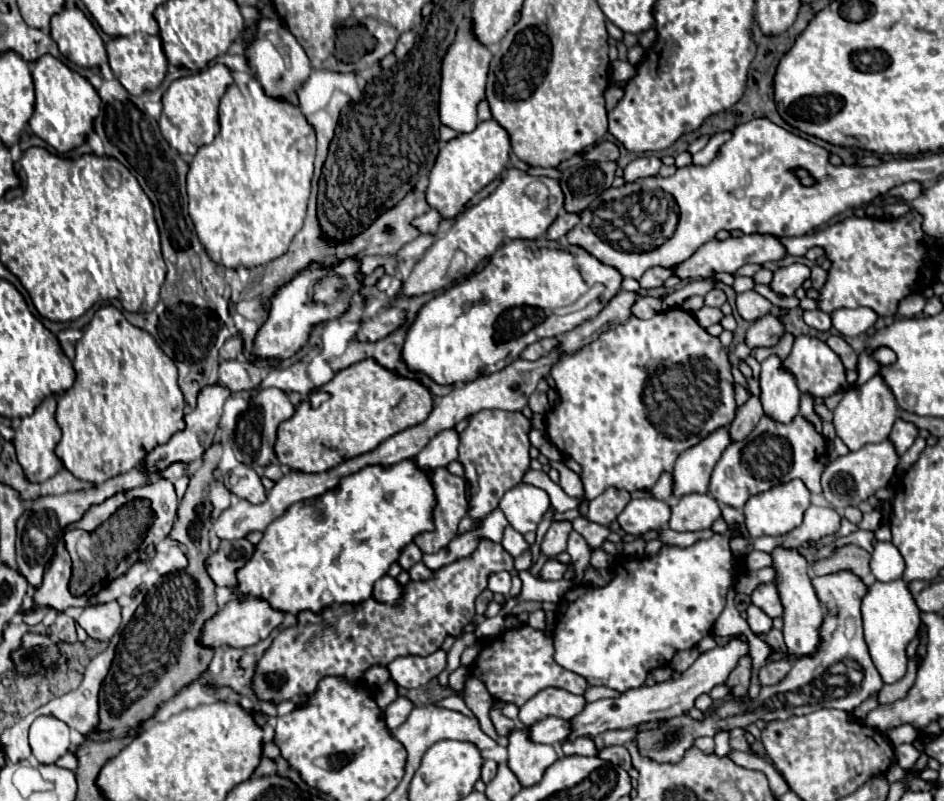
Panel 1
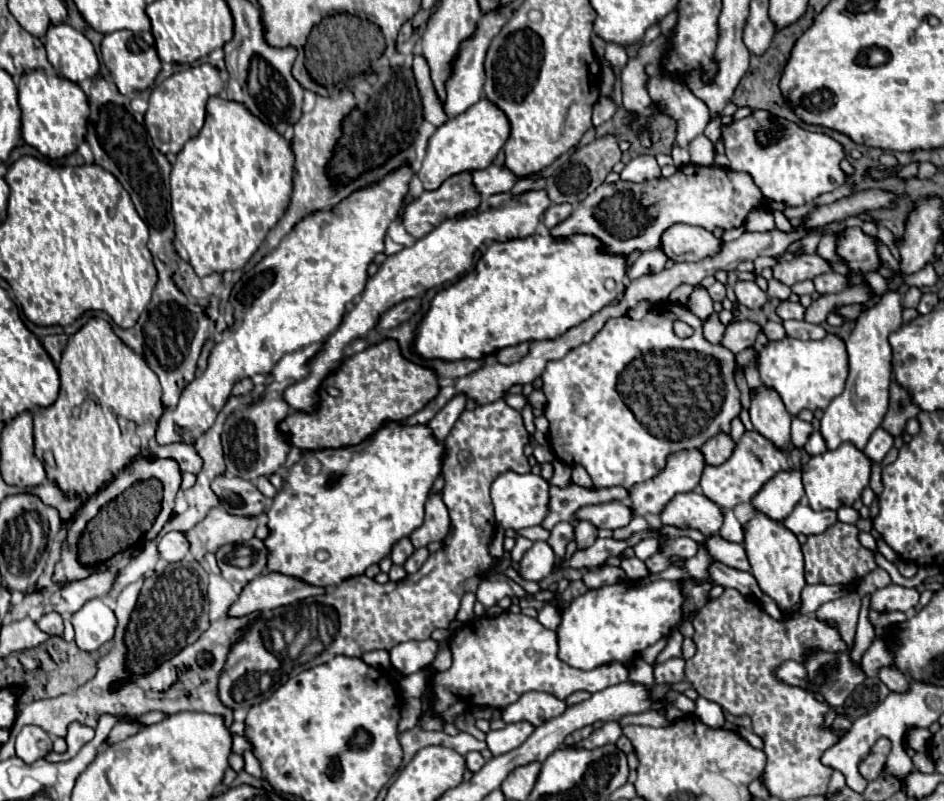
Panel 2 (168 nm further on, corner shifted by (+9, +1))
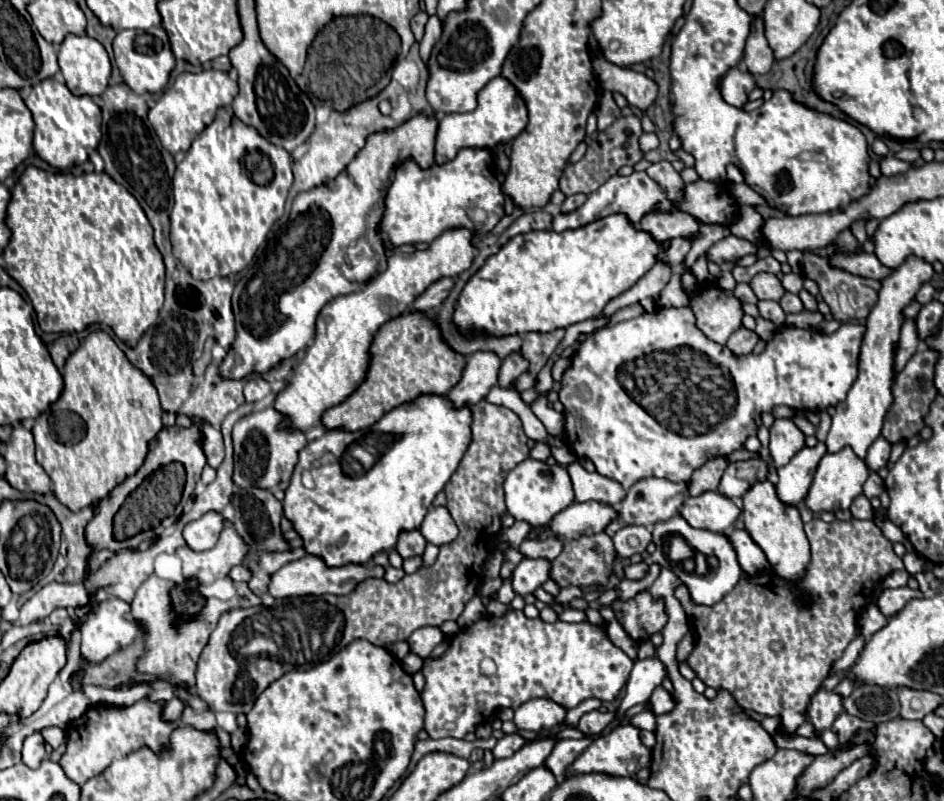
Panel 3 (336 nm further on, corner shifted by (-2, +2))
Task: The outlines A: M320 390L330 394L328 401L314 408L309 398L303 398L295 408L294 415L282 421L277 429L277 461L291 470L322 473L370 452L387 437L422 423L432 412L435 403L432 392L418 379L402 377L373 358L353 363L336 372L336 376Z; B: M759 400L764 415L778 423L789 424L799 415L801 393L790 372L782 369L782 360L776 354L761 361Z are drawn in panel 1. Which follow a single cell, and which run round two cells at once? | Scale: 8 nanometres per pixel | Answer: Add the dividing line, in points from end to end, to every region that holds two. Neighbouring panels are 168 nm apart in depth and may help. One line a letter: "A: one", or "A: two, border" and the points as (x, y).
A: one
B: one

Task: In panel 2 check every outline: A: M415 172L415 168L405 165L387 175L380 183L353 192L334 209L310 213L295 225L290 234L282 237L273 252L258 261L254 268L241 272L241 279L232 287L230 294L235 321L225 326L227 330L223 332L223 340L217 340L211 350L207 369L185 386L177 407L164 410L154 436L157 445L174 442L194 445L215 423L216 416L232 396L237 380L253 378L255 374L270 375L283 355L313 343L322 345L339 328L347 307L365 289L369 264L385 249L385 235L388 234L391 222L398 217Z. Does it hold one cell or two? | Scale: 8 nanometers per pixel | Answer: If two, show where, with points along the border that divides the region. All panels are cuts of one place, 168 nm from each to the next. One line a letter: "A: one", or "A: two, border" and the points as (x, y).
A: one

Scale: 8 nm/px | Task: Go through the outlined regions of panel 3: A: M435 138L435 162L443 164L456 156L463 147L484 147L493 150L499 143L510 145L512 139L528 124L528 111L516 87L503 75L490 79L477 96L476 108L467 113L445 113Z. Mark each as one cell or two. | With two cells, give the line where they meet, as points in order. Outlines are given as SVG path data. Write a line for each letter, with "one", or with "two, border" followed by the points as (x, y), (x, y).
A: one

